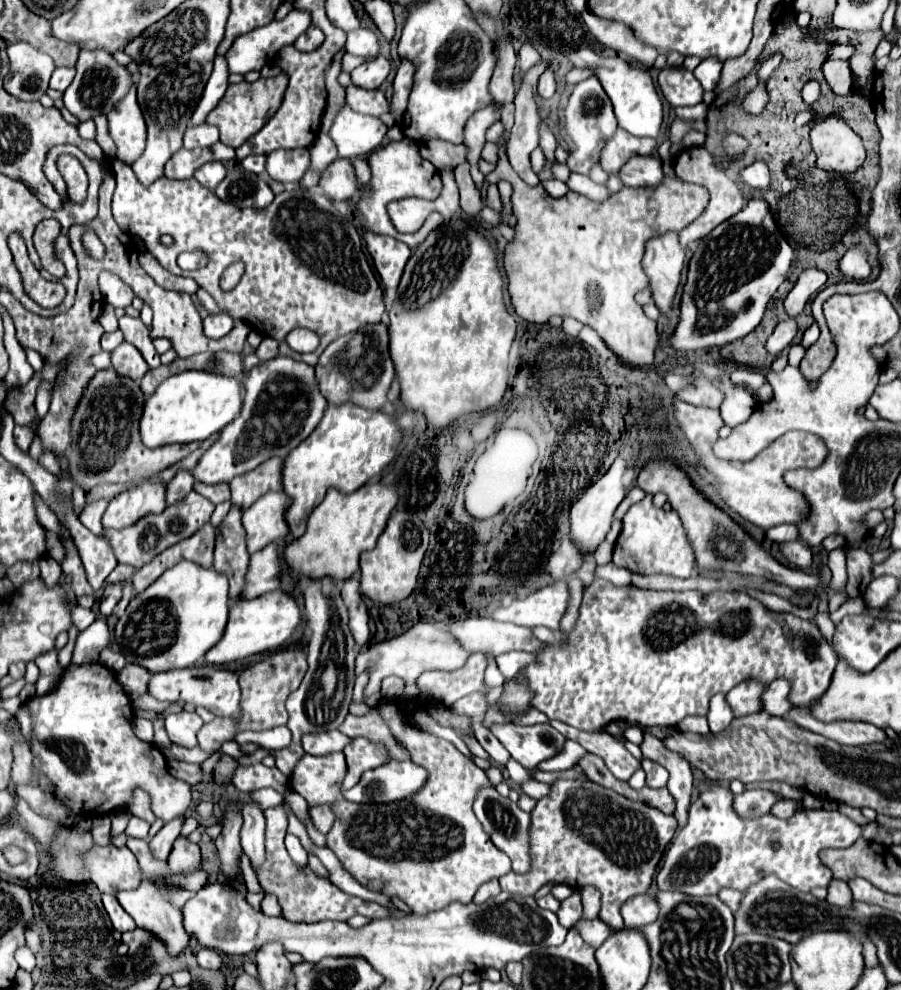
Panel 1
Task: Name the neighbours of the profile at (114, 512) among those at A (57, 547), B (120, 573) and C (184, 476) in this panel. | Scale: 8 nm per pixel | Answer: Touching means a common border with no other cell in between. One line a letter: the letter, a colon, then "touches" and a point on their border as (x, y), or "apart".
A: apart
B: apart
C: touches (165, 495)

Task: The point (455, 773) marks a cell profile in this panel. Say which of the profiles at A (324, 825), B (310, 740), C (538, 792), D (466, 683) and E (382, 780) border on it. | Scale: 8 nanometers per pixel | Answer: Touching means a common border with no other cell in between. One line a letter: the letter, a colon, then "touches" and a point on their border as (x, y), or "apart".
A: touches (331, 811)
B: touches (323, 755)
C: apart
D: apart
E: touches (393, 800)

